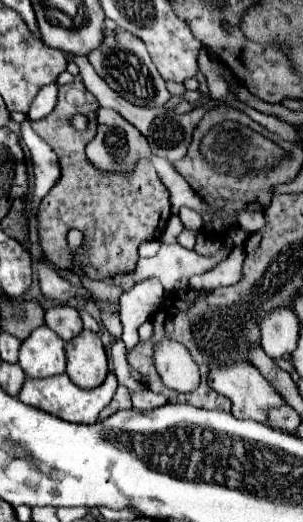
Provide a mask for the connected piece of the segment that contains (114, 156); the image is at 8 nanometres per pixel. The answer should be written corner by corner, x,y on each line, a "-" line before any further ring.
100,108
98,110
98,134
86,146
86,156
94,164
94,168
98,168
102,172
130,174
130,172
134,172
134,168
140,160
150,160
152,152
150,152
146,138
128,120
124,120
118,112
110,110
110,108

